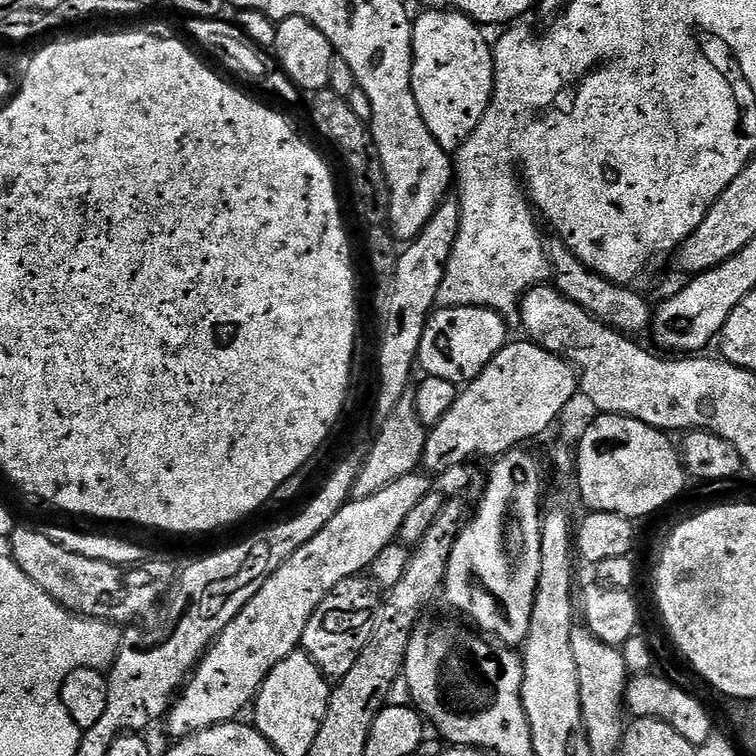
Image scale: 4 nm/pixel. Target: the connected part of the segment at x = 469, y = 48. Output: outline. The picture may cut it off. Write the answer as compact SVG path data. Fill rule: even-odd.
M424 10L421 13L420 17L417 15L412 21L412 89L414 90L414 102L418 102L418 110L426 122L426 130L430 130L430 134L434 134L434 142L438 142L438 146L442 146L444 152L455 154L466 142L466 138L470 138L470 134L474 134L478 122L482 122L482 118L492 101L492 88L496 84L496 71L492 61L494 48L490 40L488 44L487 38L480 33L483 32L481 25L470 19L469 16L463 16L461 12Z

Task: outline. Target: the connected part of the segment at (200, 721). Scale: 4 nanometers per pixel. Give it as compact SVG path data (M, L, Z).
M417 470L390 482L390 486L378 490L378 494L370 494L370 498L349 499L342 510L338 510L338 514L334 514L334 518L326 522L322 531L314 534L314 538L303 544L285 564L278 566L276 573L262 585L258 594L254 594L254 598L250 598L250 602L236 615L234 622L230 622L230 626L226 626L226 630L222 630L220 637L208 647L200 663L196 665L195 672L188 677L182 691L168 709L168 732L176 736L172 738L183 738L193 732L213 728L215 724L235 721L239 717L236 715L247 704L249 707L255 701L270 670L274 670L274 666L278 666L282 658L301 647L300 639L306 630L306 622L310 622L314 610L318 610L318 606L330 595L334 586L371 569L374 558L378 558L378 554L382 554L382 550L386 550L386 546L390 546L399 537L410 510L414 510L414 506L418 506L418 502L422 502L422 498L426 498L430 490L427 478L429 479L423 471Z

